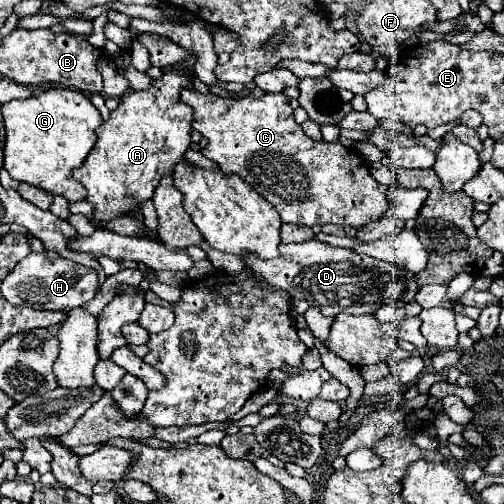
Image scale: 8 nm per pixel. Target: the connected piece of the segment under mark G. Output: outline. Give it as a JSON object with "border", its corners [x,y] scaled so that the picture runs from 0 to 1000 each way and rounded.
{"border":[[[97,175],[77,190],[2,206],[2,226],[14,266],[10,337],[18,349],[101,385],[125,385],[137,401],[165,397],[173,381],[145,353],[141,337],[161,329],[169,310],[185,298],[192,278],[188,258],[204,246],[204,234],[185,202],[153,179]]]}

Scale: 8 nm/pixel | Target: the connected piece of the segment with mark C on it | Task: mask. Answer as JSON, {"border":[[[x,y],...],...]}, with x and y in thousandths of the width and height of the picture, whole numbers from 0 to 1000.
{"border":[[[383,175],[363,179],[363,202],[387,218],[383,254],[399,262],[415,286],[399,298],[403,310],[431,321],[435,333],[450,345],[474,345],[494,369],[502,369],[530,401],[538,401],[558,437],[569,444],[597,448],[641,448],[641,444],[677,444],[677,448],[724,448],[740,437],[752,437],[768,401],[768,373],[752,365],[724,317],[708,310],[708,302],[685,294],[673,282],[625,282],[601,266],[597,250],[581,238],[581,222],[569,206],[565,187],[526,187],[514,198],[490,190],[478,198],[438,194],[431,187],[399,187]]]}

